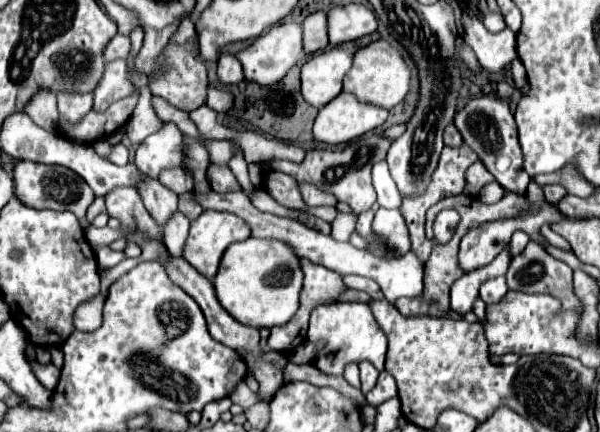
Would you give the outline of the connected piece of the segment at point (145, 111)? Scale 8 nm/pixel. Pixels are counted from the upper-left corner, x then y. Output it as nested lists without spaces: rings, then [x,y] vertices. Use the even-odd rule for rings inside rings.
[[[135,73],[135,79],[133,79],[133,85],[139,87],[141,91],[139,103],[125,127],[125,137],[133,143],[141,143],[147,135],[151,135],[151,131],[157,131],[163,125],[151,107],[151,91],[149,91],[147,79],[149,77],[143,77],[139,73]]]

